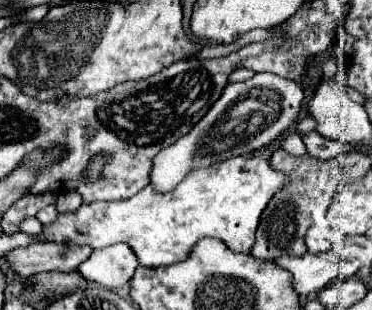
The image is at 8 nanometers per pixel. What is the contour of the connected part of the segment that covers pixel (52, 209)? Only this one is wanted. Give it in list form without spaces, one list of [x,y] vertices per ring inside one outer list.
[[[48,204],[48,206],[44,206],[44,208],[36,214],[36,218],[38,218],[42,224],[52,224],[52,222],[56,220],[56,216],[58,216],[56,204]]]

